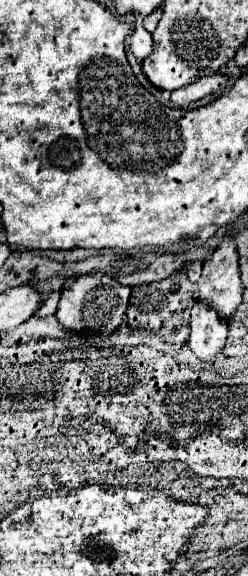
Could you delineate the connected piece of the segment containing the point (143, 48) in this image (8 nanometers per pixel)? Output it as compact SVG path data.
M141 17L135 19L135 31L133 31L133 35L131 35L131 45L129 45L129 49L131 49L131 53L137 57L139 63L143 63L143 59L145 59L147 55L151 55L151 51L153 51L153 37L151 37L151 33L143 27L143 19L141 19Z

